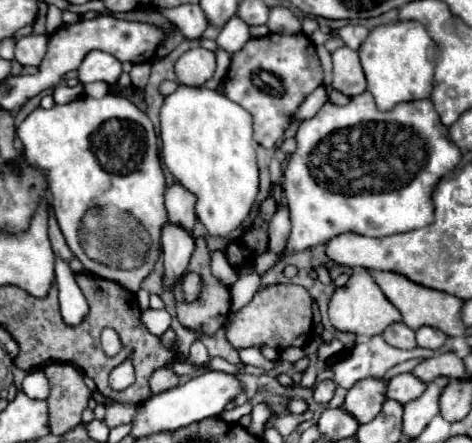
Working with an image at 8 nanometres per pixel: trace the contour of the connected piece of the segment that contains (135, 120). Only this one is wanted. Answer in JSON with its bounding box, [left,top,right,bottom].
[17,93,167,279]

